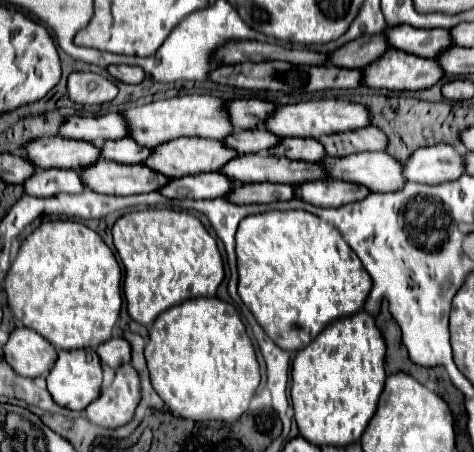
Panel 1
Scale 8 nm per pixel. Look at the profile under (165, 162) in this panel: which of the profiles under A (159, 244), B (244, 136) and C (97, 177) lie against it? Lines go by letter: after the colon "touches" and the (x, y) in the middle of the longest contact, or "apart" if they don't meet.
A: apart
B: touches (231, 147)
C: touches (156, 171)

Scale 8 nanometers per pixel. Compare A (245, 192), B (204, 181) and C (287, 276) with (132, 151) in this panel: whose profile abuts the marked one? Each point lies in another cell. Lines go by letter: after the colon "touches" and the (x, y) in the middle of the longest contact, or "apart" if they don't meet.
A: apart
B: apart
C: apart

